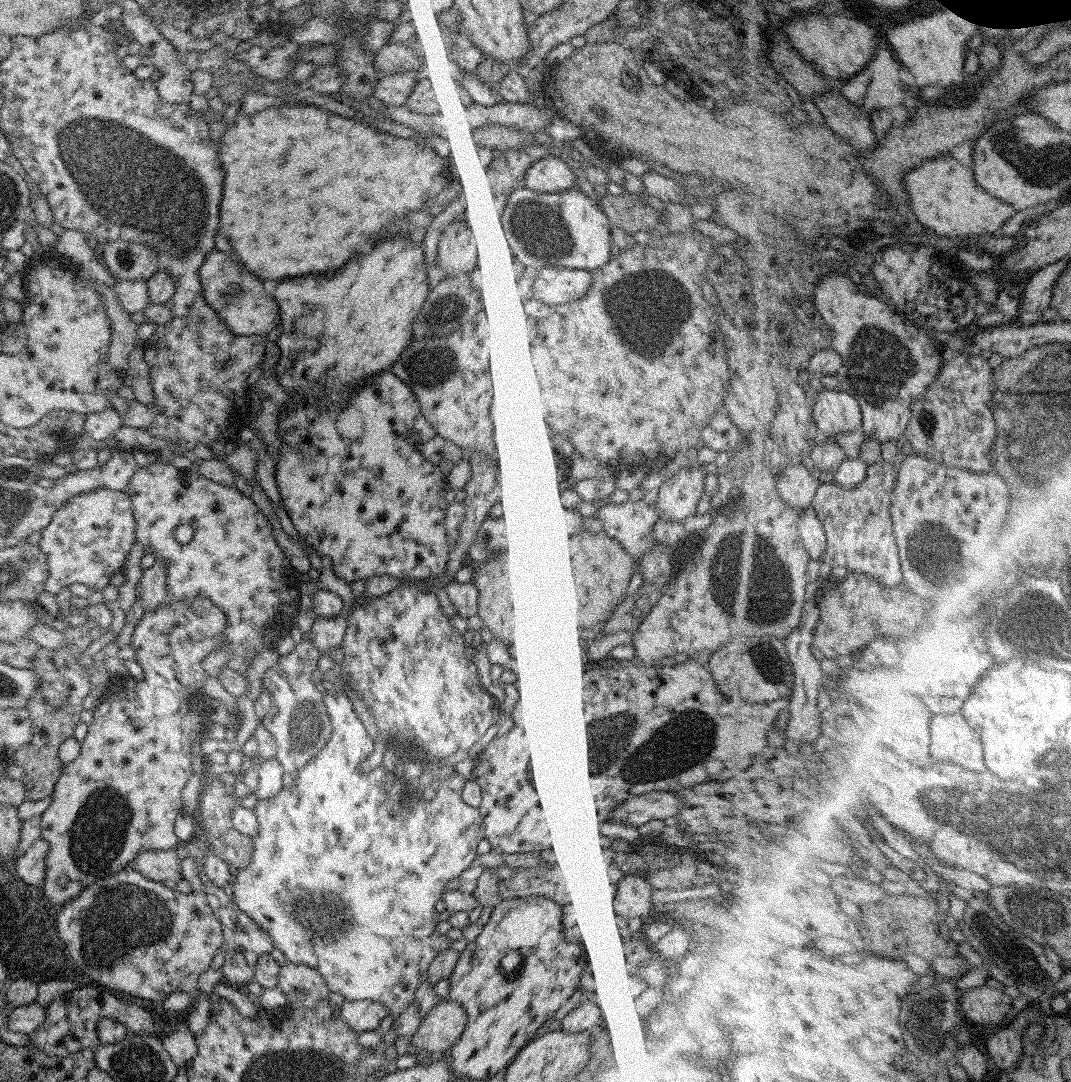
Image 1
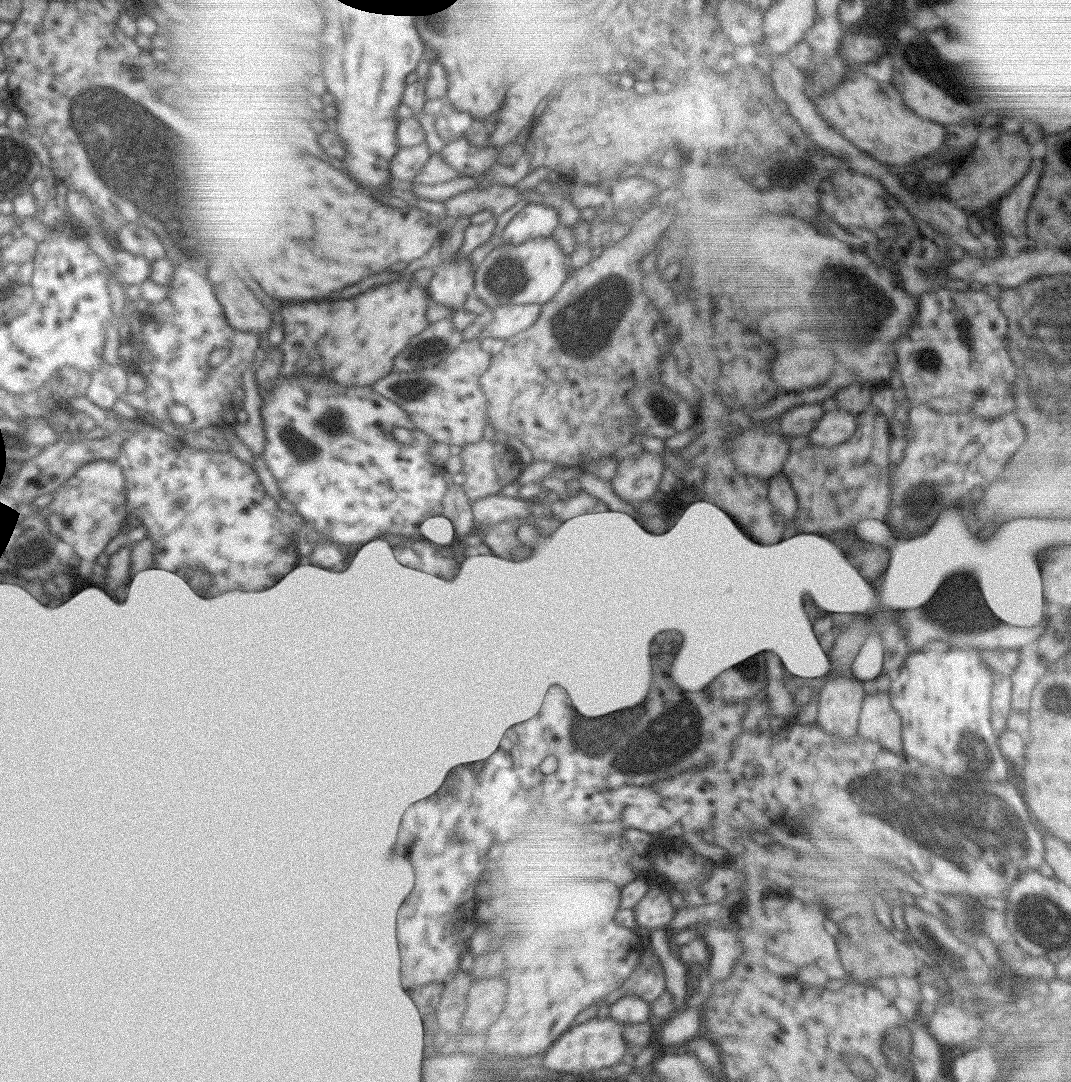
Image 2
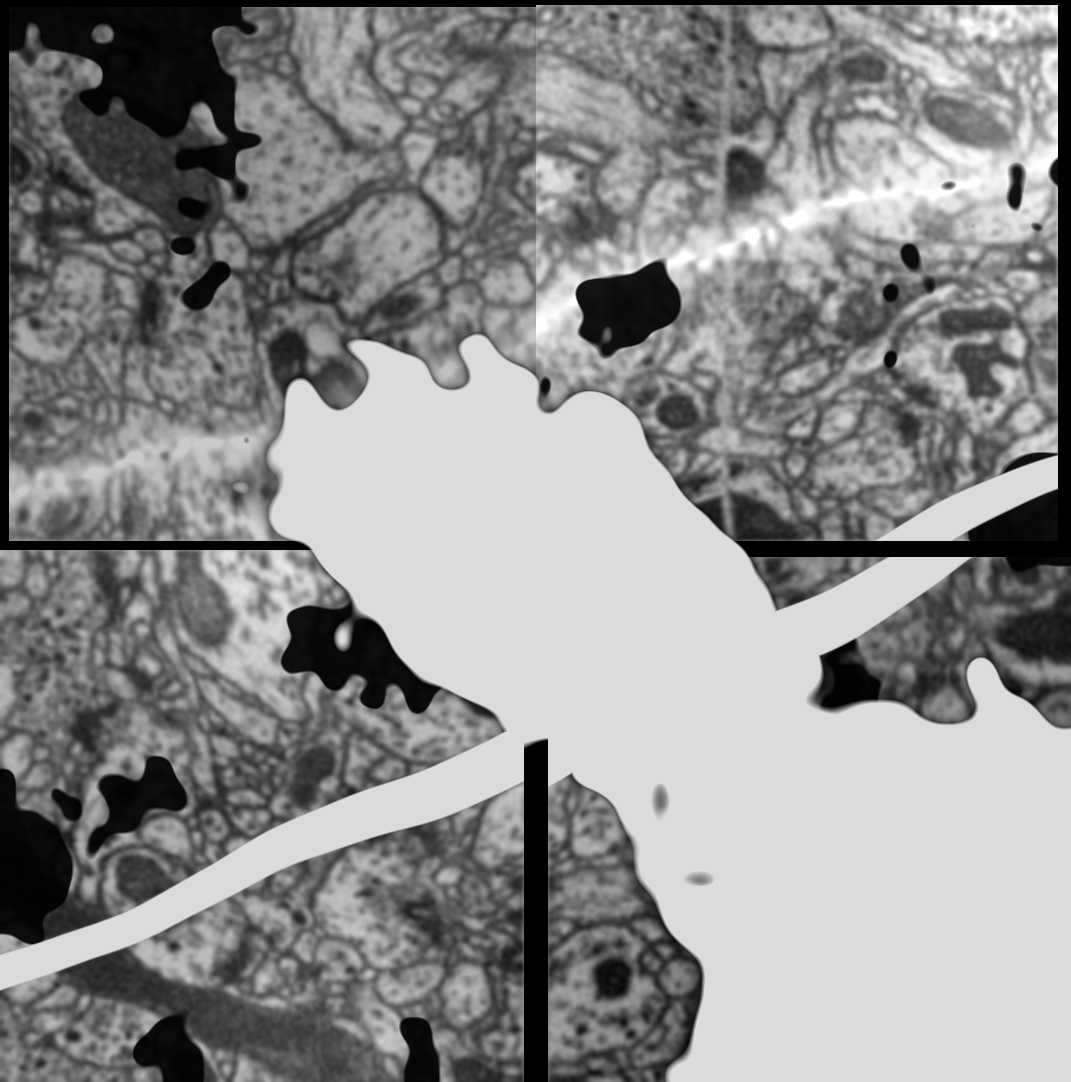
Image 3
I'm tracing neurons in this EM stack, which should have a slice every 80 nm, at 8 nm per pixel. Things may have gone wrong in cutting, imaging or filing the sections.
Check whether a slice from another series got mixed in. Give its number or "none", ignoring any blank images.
none

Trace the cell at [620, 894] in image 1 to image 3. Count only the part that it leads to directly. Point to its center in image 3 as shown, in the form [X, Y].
[679, 977]

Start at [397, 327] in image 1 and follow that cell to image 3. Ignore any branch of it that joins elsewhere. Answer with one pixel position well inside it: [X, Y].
[392, 236]

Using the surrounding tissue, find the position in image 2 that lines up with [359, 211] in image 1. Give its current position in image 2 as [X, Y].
[356, 263]

